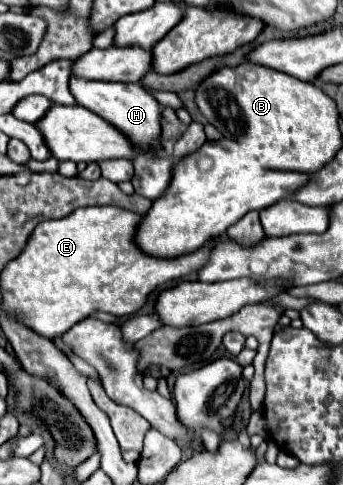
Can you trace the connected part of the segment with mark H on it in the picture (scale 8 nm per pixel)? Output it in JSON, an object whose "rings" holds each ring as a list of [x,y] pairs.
{"rings":[[[71,77],[69,87],[77,105],[83,105],[85,109],[93,111],[95,115],[101,115],[107,123],[117,127],[129,139],[129,143],[133,143],[133,149],[137,153],[147,155],[165,153],[161,145],[161,103],[139,83],[107,83]]]}

